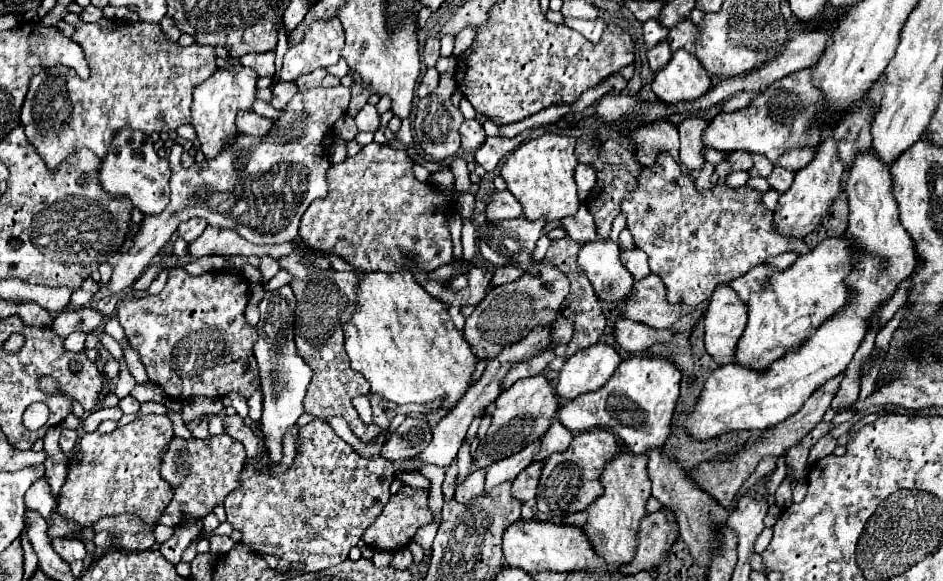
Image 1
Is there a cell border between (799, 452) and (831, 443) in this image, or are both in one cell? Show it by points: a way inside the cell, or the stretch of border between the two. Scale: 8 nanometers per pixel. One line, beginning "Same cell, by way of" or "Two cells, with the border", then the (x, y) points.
Two cells, with the border (810, 466), (807, 461), (810, 449), (819, 441), (819, 439), (823, 435), (826, 435), (830, 431)

